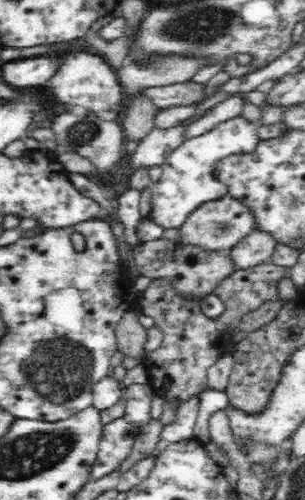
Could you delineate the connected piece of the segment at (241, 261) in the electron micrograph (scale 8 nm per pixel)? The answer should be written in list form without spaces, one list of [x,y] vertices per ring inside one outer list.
[[[258,229],[240,241],[232,249],[231,255],[237,270],[244,270],[269,262],[280,245],[281,241],[272,233]]]

